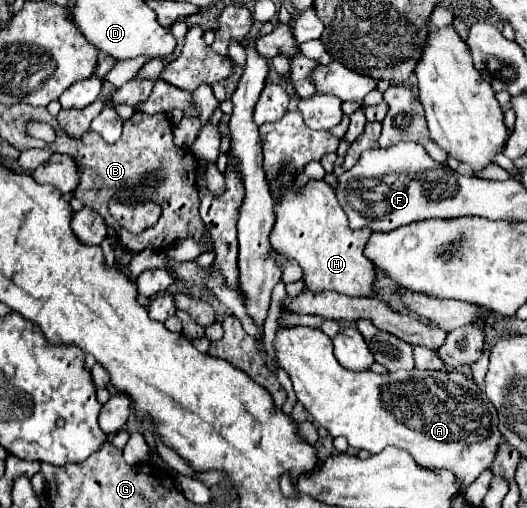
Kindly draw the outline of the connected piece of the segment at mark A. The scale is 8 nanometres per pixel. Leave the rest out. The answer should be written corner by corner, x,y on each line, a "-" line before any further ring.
310,326
278,328
274,338
274,354
278,366
288,374
298,402
310,412
310,416
320,426
324,426
330,432
332,438
344,436
352,448
368,450
370,454
378,454
386,446
402,448
410,452
412,458
424,468
452,470
464,488
470,486
486,468
492,466
498,442
502,440
502,434
498,430
498,414
496,408
486,398
486,394
466,374
456,370
424,372
416,368
410,372
398,370
386,374
354,372
354,370
368,370
374,358
362,334
358,334
358,330
352,326
342,326
332,340
322,330

